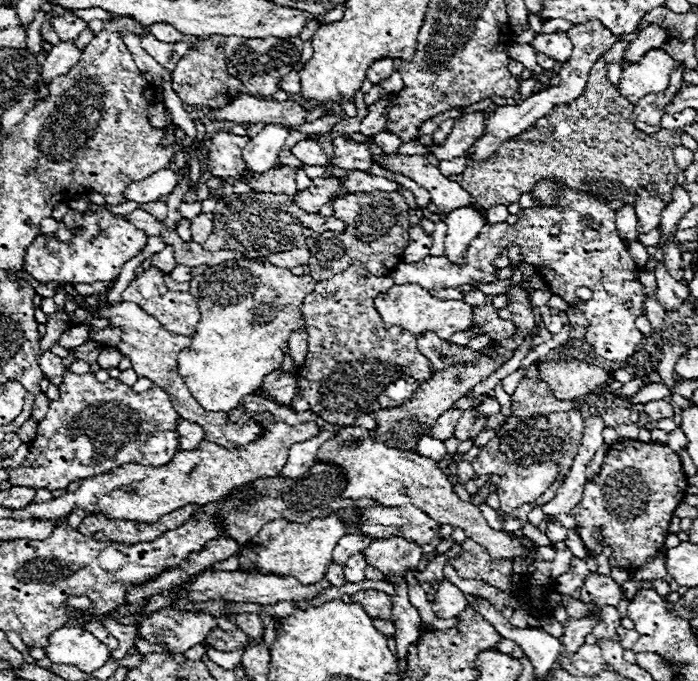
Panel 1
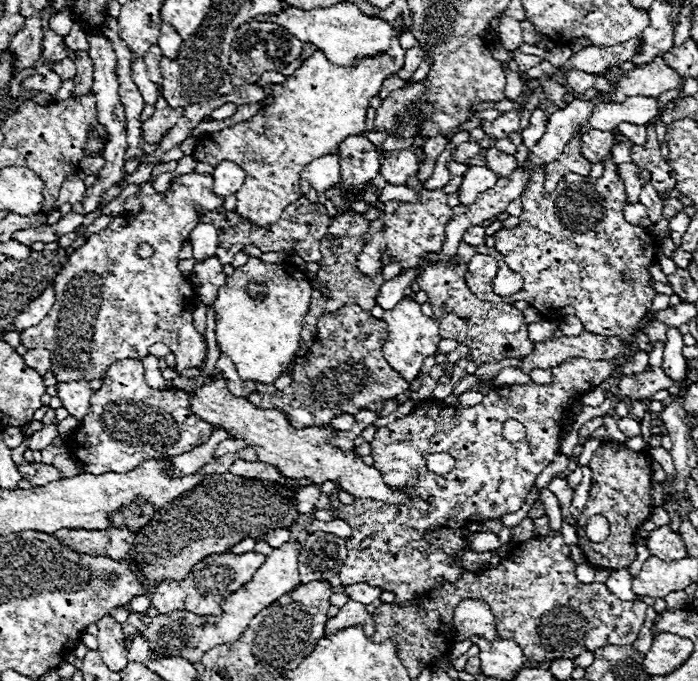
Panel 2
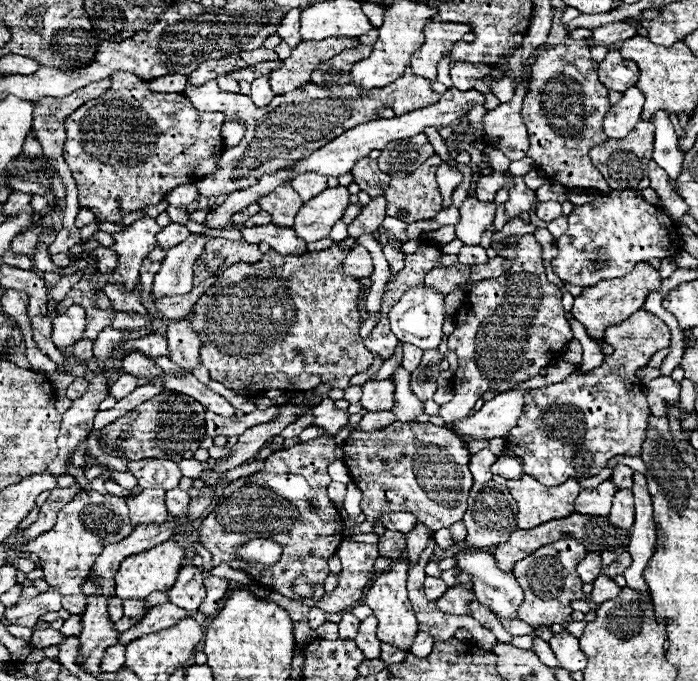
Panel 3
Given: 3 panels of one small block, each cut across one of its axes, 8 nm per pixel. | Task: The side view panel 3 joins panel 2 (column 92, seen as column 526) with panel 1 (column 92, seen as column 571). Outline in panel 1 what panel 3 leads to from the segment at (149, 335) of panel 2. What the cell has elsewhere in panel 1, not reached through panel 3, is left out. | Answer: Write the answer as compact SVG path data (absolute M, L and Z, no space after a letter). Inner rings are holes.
M104 328L104 330L90 330L88 334L90 340L102 344L104 348L116 348L122 340L122 330L120 328Z

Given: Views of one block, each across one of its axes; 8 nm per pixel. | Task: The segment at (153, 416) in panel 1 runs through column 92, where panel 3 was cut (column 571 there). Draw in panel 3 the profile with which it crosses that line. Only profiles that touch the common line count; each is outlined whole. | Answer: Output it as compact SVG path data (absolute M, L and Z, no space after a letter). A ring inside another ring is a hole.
M638 310L622 324L608 328L608 338L614 338L616 350L614 354L604 358L600 368L594 368L588 373L573 372L564 382L530 390L528 396L524 396L524 410L518 418L518 424L508 432L508 436L504 436L504 450L500 452L500 456L522 458L524 474L536 478L546 486L558 486L568 478L578 478L578 480L592 478L616 454L628 454L628 456L640 454L640 444L644 442L646 418L650 410L644 395L645 386L636 376L636 370L646 366L656 352L670 346L672 332L652 312Z

